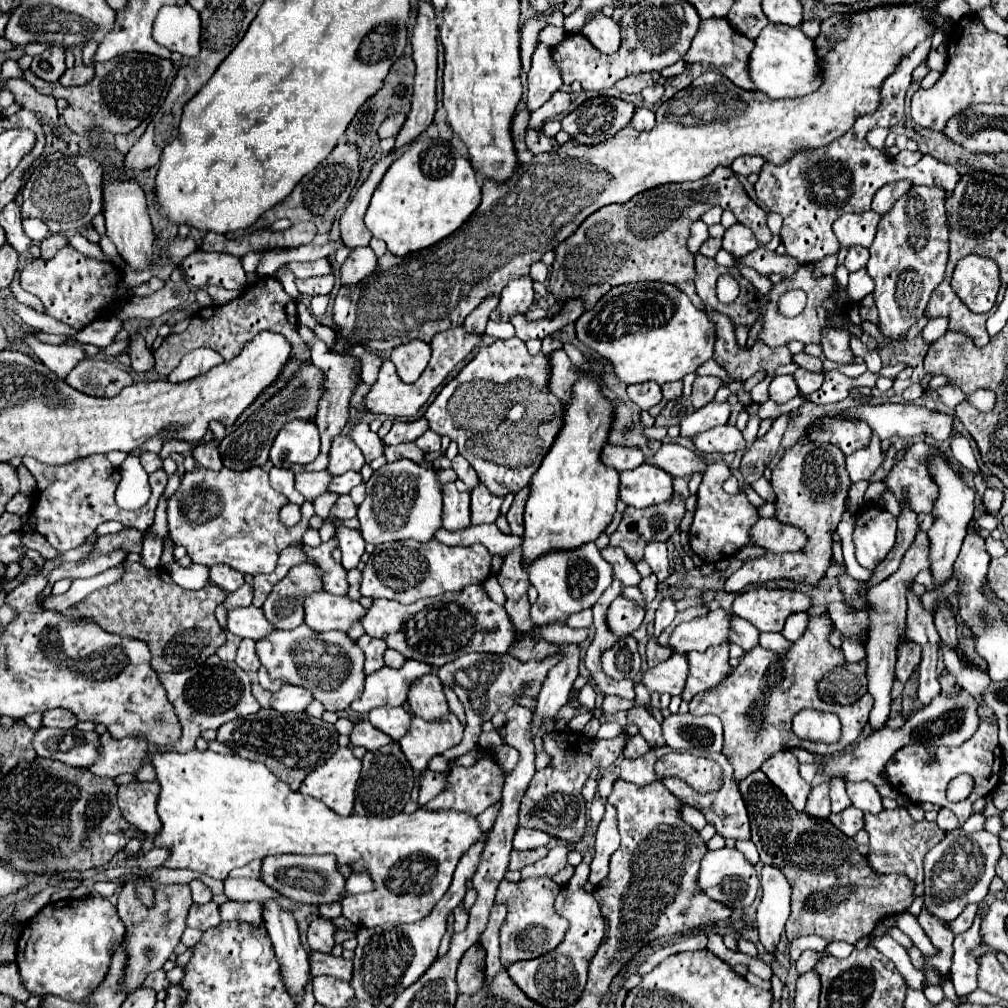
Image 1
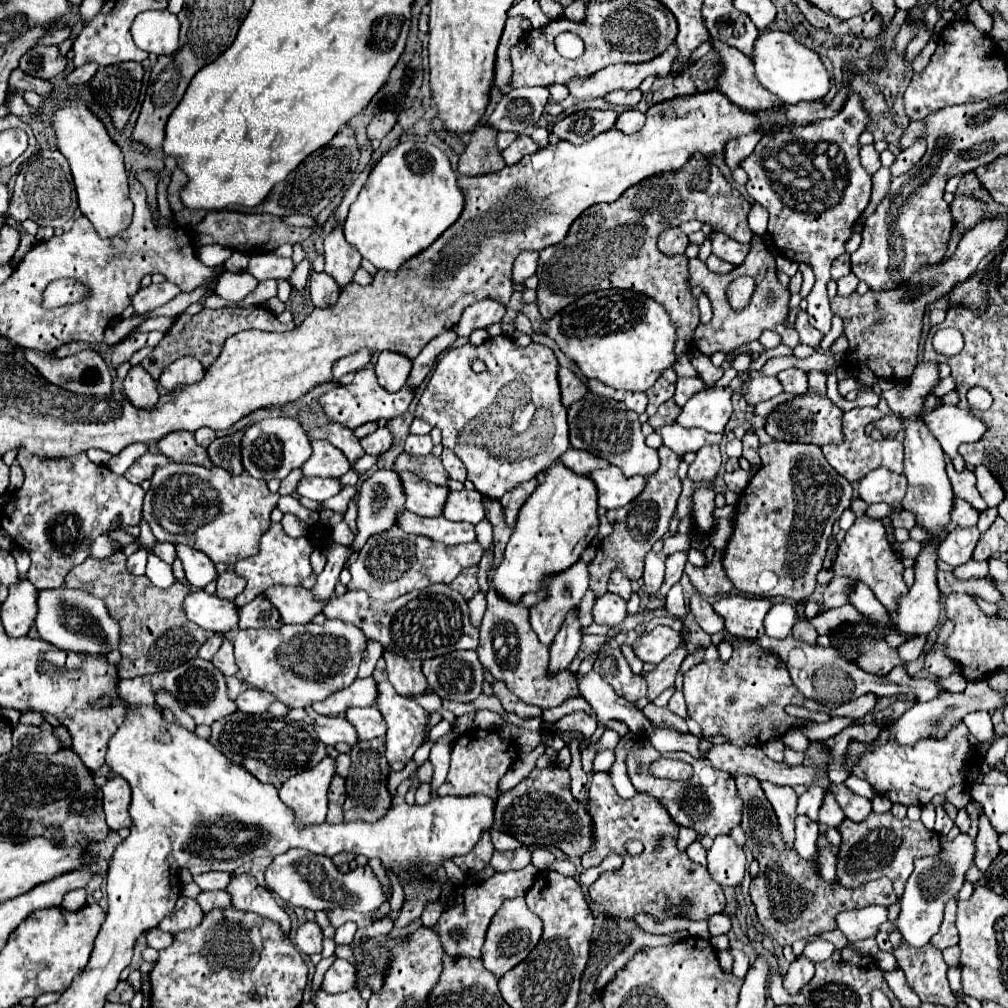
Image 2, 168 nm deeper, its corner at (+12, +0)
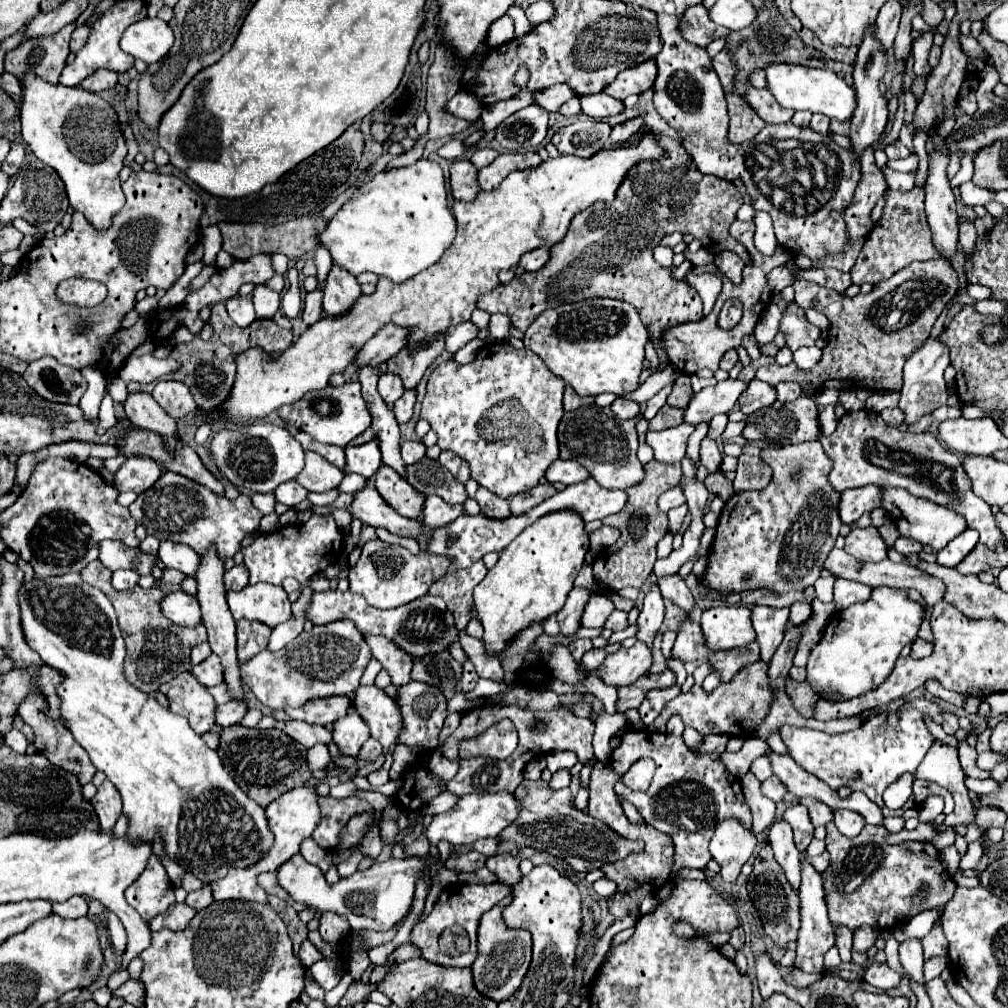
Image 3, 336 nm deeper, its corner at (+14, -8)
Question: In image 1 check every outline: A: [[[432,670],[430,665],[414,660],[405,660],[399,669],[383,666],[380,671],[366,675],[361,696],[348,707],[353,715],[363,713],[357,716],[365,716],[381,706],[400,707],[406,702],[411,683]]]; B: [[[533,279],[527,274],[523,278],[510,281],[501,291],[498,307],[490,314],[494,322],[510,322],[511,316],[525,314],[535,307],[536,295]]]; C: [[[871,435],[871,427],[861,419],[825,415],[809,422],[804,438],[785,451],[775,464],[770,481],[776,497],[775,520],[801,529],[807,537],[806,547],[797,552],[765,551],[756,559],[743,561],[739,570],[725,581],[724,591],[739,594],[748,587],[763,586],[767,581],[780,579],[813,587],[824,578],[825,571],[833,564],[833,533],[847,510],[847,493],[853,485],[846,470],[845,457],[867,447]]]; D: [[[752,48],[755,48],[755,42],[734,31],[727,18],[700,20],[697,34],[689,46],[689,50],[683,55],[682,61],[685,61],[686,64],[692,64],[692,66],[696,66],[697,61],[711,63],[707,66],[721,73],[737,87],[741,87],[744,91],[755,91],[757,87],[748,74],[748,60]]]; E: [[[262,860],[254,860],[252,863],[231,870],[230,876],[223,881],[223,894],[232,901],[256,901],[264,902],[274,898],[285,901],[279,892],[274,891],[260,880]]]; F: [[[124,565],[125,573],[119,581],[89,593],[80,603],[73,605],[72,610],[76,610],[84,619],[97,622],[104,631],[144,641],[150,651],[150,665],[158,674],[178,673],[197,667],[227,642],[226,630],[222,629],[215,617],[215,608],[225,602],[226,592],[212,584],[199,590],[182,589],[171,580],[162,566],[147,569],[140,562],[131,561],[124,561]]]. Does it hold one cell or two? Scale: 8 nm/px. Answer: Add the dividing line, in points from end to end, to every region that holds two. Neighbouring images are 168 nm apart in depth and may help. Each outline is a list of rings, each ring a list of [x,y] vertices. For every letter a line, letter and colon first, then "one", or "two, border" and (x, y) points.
A: one
B: one
C: two, border (804, 438), (809, 441), (830, 442), (846, 455)
D: one
E: two, border (229, 876), (245, 876), (259, 879)
F: one

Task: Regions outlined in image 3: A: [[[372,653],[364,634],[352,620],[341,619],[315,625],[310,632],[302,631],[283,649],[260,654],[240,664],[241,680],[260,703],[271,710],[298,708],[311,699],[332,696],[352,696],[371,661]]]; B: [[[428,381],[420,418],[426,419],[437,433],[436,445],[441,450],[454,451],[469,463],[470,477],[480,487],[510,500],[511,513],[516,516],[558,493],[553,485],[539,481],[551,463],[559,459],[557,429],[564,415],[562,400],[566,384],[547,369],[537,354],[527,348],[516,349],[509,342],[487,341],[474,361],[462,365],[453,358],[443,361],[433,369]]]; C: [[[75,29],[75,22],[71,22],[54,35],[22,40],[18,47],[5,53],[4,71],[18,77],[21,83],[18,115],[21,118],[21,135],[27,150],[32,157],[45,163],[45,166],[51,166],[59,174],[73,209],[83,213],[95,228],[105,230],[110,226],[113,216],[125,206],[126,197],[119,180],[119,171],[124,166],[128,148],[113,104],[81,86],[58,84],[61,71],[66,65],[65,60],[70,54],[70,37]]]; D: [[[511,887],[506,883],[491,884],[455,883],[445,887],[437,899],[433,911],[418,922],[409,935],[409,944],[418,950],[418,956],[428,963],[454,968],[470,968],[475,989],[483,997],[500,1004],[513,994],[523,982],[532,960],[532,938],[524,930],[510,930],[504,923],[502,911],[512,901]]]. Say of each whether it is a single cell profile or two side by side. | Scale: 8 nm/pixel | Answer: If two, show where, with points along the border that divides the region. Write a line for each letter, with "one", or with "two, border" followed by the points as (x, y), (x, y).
A: one
B: two, border (538, 484), (518, 492), (510, 500)
C: two, border (20, 78), (26, 72), (32, 72), (48, 82), (57, 84)
D: two, border (510, 895), (497, 902), (478, 921), (476, 929), (476, 957), (470, 964), (470, 967)

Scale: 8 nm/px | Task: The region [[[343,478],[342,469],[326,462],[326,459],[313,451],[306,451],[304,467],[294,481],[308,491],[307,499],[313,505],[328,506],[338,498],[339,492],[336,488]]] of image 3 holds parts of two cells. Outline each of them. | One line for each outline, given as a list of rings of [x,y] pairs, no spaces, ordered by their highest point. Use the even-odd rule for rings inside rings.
[[[306,451],[304,467],[294,481],[308,492],[326,493],[336,489],[343,478],[342,469],[326,462],[326,459],[314,454],[313,451]]]
[[[332,489],[331,491],[327,491],[326,493],[314,493],[314,492],[308,492],[307,493],[307,499],[313,505],[318,506],[328,506],[332,505],[334,501],[339,496],[339,492],[336,491],[336,489]]]

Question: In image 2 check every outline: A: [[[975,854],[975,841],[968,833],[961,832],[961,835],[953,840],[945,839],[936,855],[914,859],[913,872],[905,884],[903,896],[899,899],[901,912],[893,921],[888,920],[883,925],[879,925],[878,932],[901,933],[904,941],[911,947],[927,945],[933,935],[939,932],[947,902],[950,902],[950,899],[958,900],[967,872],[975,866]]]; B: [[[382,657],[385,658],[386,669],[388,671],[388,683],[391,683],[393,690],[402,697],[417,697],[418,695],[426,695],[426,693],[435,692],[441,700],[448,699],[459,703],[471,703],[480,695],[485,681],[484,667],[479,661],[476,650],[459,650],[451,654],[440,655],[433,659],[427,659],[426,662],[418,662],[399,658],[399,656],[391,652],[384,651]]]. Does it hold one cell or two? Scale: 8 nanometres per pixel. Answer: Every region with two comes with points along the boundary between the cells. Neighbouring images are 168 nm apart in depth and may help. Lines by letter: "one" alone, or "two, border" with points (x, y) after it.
A: one
B: two, border (422, 662), (422, 675), (428, 683), (429, 690)

